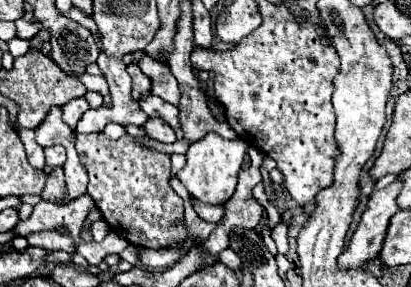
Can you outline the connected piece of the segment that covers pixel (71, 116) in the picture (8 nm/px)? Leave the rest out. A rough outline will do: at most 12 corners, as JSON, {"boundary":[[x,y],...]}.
{"boundary":[[85,97],[73,99],[63,107],[63,121],[75,127],[89,109]]}

